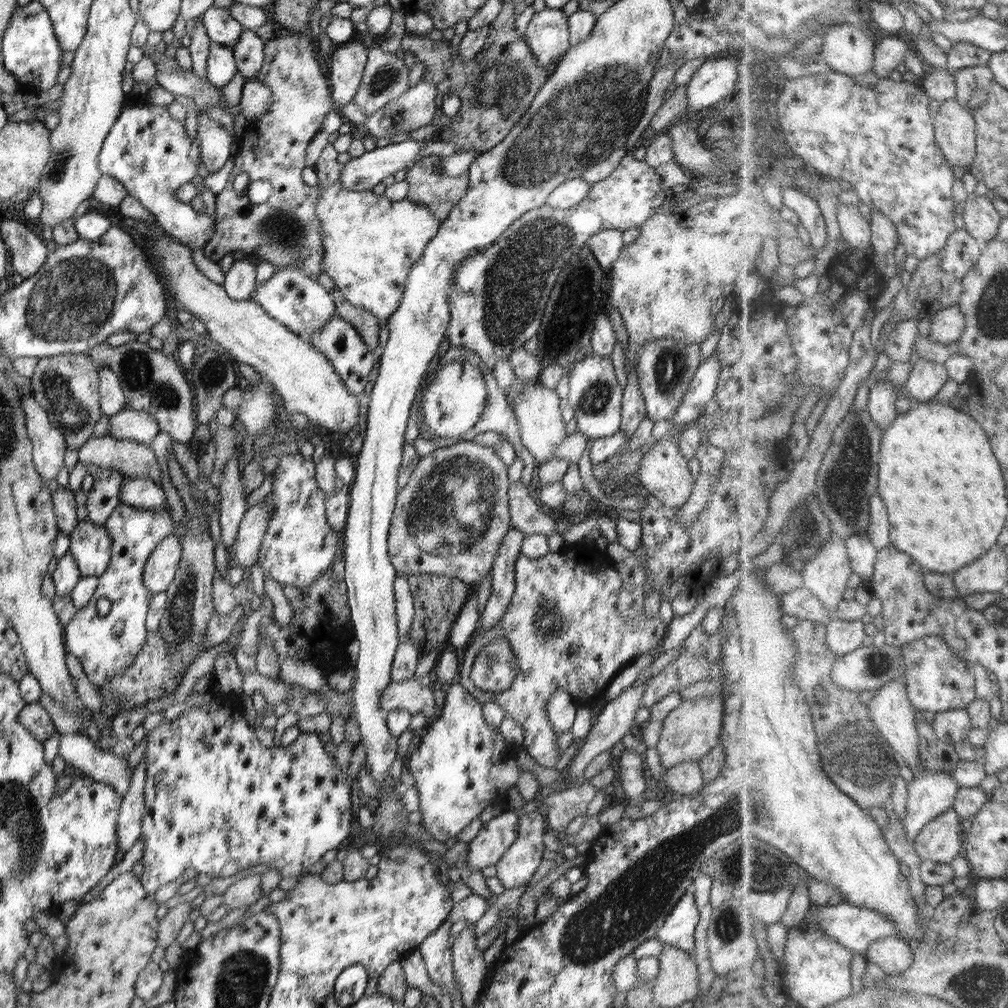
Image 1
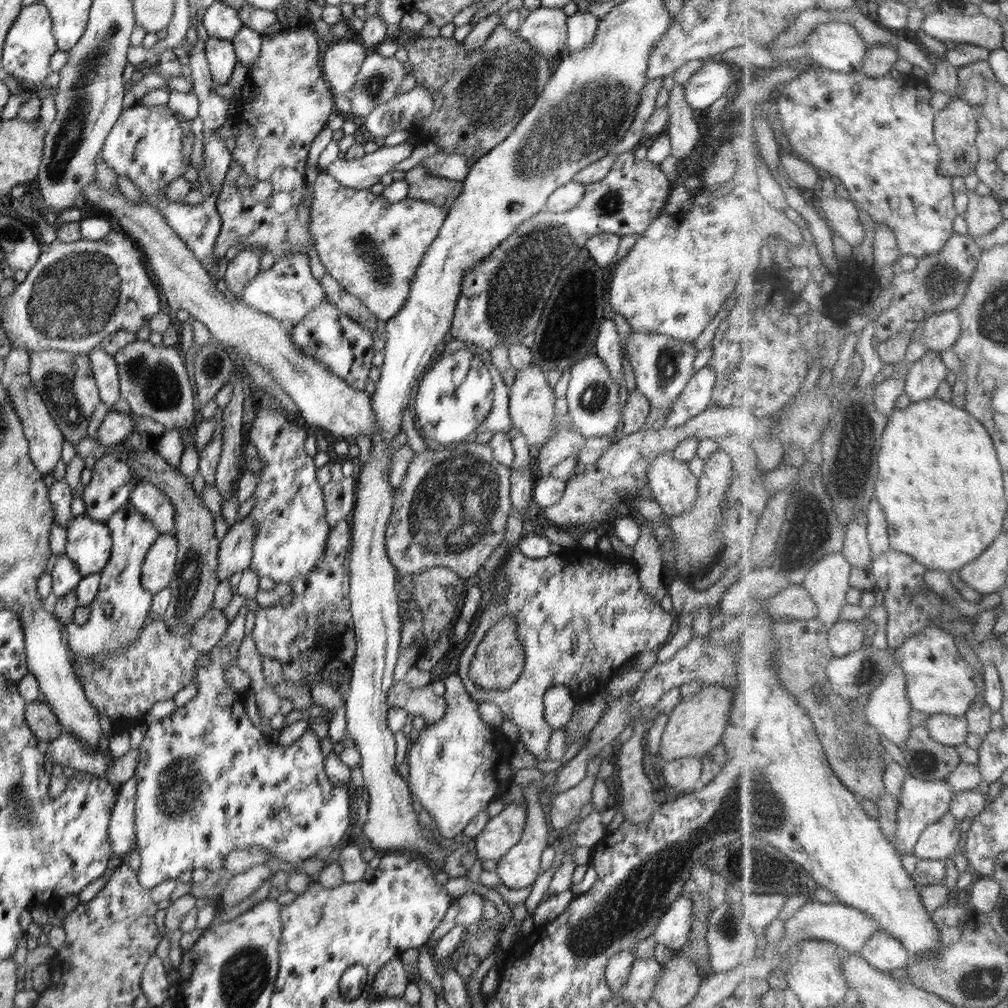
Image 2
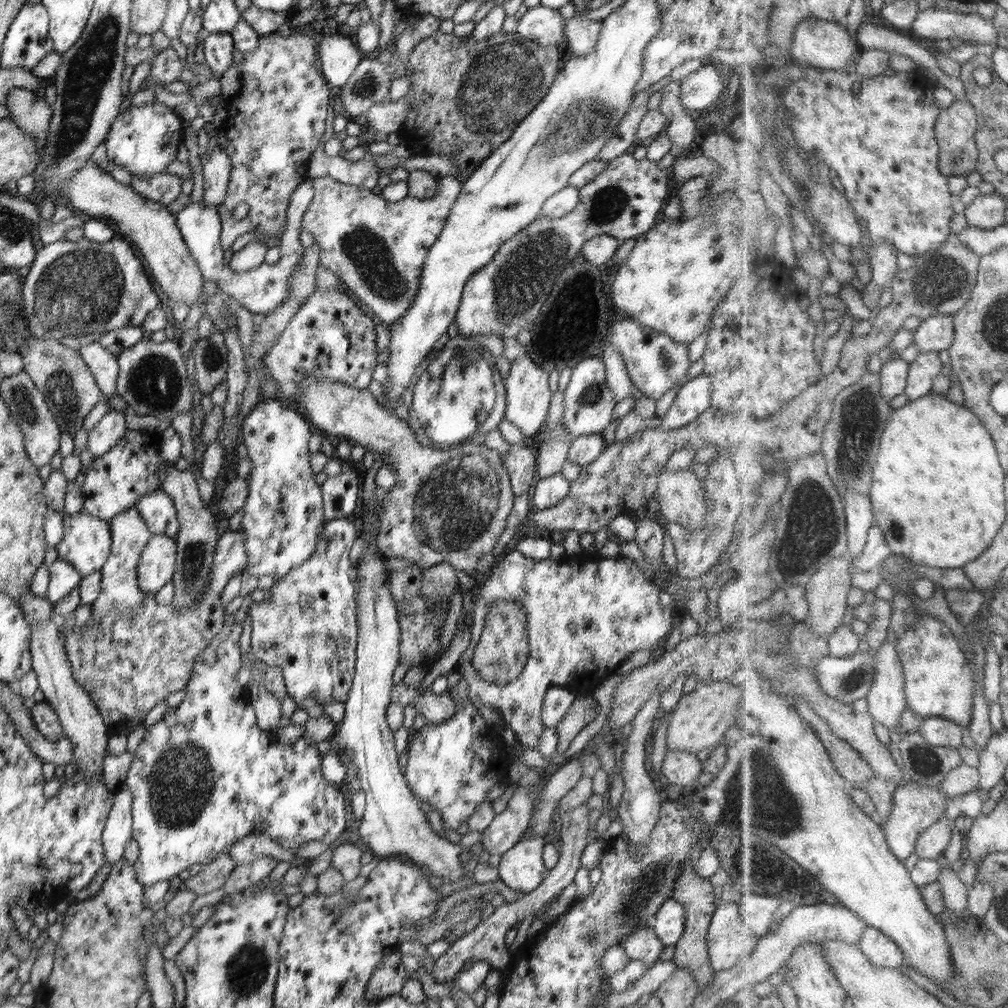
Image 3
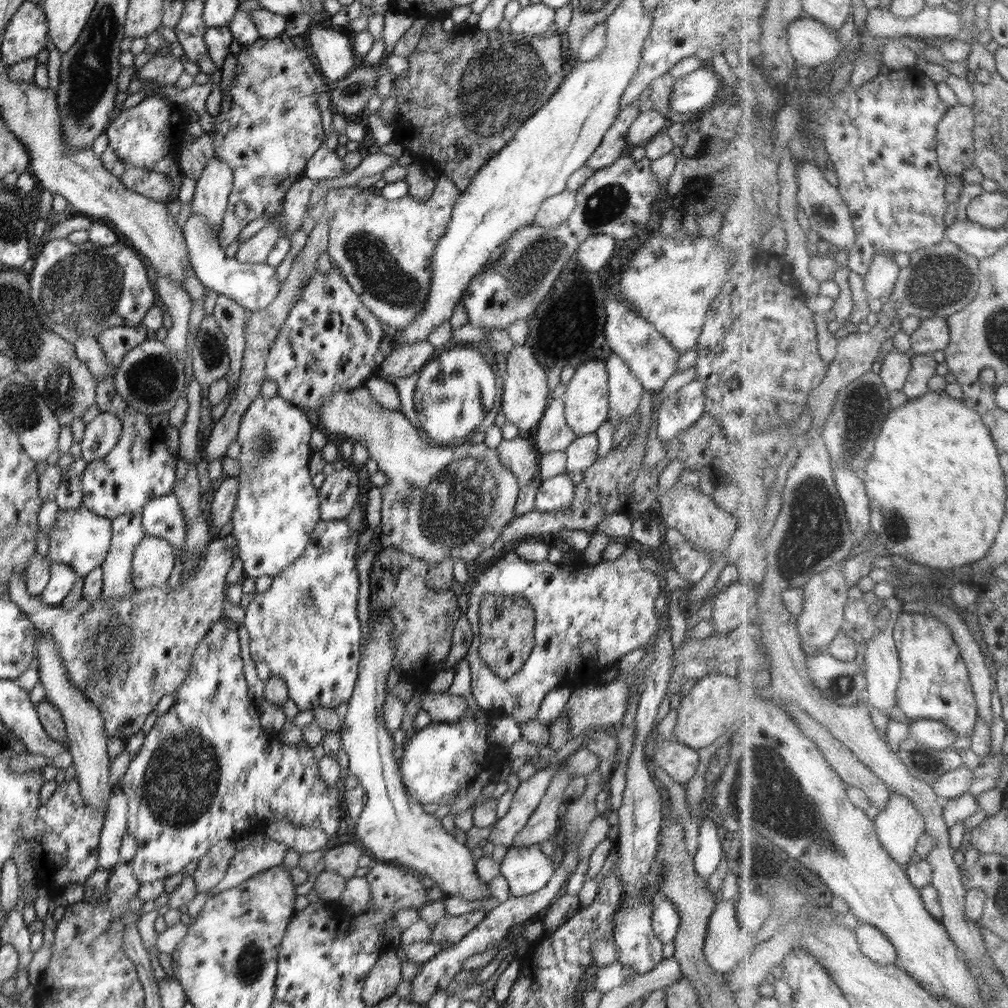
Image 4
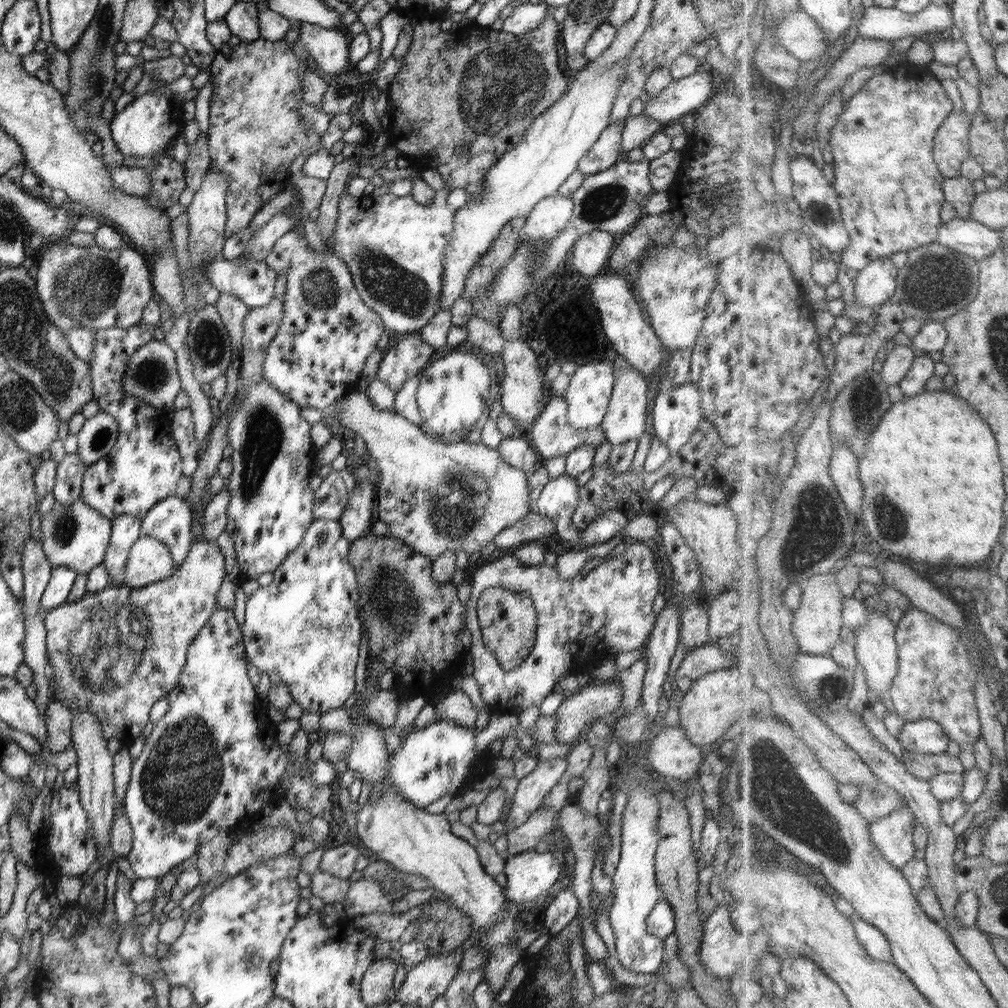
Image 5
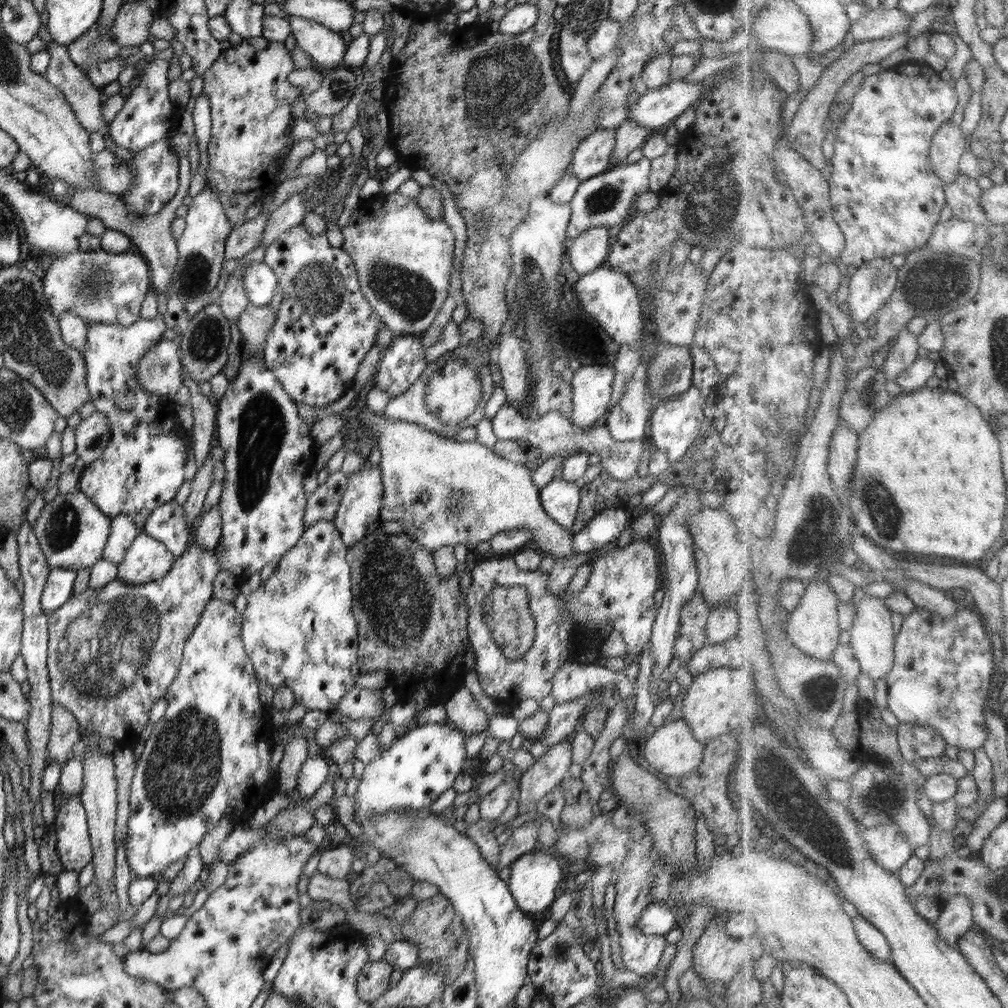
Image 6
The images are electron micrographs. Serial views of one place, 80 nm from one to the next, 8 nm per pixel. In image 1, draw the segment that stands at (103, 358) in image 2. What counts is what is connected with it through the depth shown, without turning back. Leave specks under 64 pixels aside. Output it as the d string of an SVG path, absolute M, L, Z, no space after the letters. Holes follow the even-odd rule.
M97 362L100 406L104 415L110 417L126 409L127 400L120 378L105 362Z

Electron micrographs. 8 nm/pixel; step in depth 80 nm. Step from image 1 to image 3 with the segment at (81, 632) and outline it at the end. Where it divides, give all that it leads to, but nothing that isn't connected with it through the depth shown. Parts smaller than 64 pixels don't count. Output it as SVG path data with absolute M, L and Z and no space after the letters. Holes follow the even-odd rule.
M135 507L120 512L114 518L109 520L109 529L111 532L111 549L109 557L100 569L101 572L101 592L92 606L92 620L98 623L104 619L106 612L110 610L128 611L128 613L140 613L142 603L146 599L146 592L138 588L138 576L136 576L136 567L140 560L143 548L153 537L153 532L141 517L141 514Z

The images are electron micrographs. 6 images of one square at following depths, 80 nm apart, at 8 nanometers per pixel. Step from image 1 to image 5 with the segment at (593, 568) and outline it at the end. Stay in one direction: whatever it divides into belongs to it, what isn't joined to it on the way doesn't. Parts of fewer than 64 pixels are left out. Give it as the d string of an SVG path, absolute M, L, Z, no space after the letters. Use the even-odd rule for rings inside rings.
M637 541L632 545L627 545L623 554L616 557L604 558L600 566L590 570L586 576L578 574L572 580L562 580L556 572L554 566L545 564L538 566L523 566L516 555L499 555L498 560L492 563L481 563L480 568L470 577L472 594L466 602L465 626L470 632L471 642L467 652L472 656L474 680L480 688L480 696L484 698L487 706L496 705L518 715L524 709L541 702L555 689L559 678L571 670L592 671L598 658L604 659L614 651L634 652L641 650L650 639L650 634L656 621L656 616L652 610L654 600L661 594L660 576L656 572L654 564L653 544ZM486 589L506 589L512 592L527 592L530 594L534 609L537 613L537 630L534 638L534 645L531 654L522 662L520 666L510 671L504 671L494 654L488 651L482 639L480 630L477 603L480 596Z

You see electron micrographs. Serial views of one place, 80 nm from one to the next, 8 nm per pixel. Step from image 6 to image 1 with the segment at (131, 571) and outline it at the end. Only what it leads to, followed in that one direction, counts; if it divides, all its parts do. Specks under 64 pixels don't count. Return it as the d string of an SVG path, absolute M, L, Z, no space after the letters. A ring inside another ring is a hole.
M178 534L167 536L151 552L143 572L143 584L152 595L167 591L174 581L182 554Z

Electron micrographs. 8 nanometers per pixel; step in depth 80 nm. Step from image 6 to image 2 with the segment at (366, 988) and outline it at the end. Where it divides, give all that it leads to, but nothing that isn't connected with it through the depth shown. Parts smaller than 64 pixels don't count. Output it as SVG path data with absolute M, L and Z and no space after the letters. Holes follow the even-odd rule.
M396 957L376 973L371 988L383 997L402 997L409 983L408 970L401 959Z

